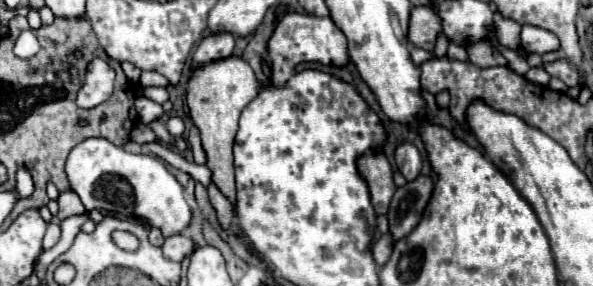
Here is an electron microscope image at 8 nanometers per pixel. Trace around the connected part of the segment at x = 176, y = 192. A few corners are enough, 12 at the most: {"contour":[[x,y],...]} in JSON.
{"contour":[[86,139],[66,173],[88,211],[136,217],[164,237],[192,221],[154,155]]}

